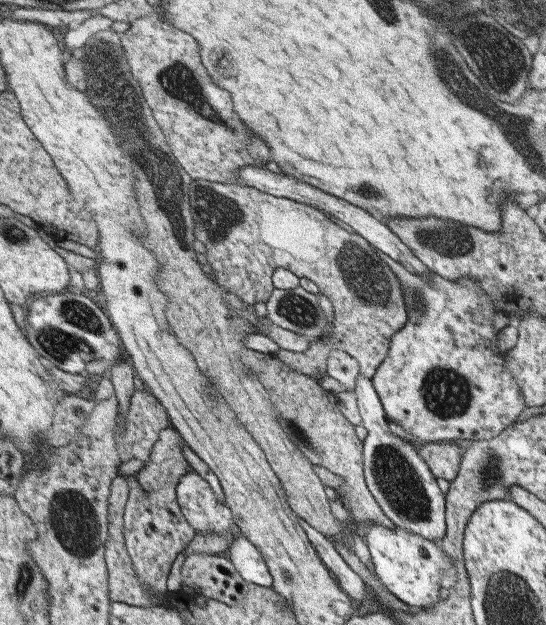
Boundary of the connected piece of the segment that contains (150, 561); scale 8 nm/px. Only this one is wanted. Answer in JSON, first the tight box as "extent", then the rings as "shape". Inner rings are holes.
{"extent":[124,426,195,594],"shape":[[[169,426],[161,430],[161,436],[158,437],[156,444],[150,450],[149,461],[145,463],[145,467],[137,473],[126,476],[130,485],[128,493],[128,503],[126,503],[126,511],[124,511],[124,540],[126,540],[126,550],[130,554],[134,572],[140,584],[146,584],[152,592],[156,594],[167,594],[166,578],[170,564],[172,564],[176,554],[192,541],[195,530],[186,522],[183,514],[179,510],[178,502],[176,502],[176,485],[178,479],[189,470],[189,465],[182,457],[182,449],[180,444],[183,440],[178,432]]]}

